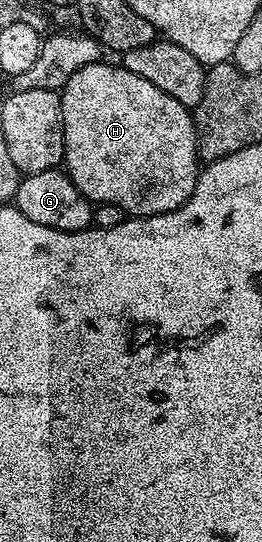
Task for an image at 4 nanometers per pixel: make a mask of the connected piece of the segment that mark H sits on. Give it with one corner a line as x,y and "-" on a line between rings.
107,60
92,62
86,68
78,68
60,94
62,104
62,120
64,121
64,161
69,180
81,190
88,201
93,204
114,204
124,210
125,215
149,218
155,214
168,214
172,210
179,210
182,204
186,204
196,191
196,179
202,169
198,161
198,147
196,145
196,124
189,107
178,104
174,96
166,96
162,88
154,88
150,80
142,80
142,76
134,76
123,64
111,66

